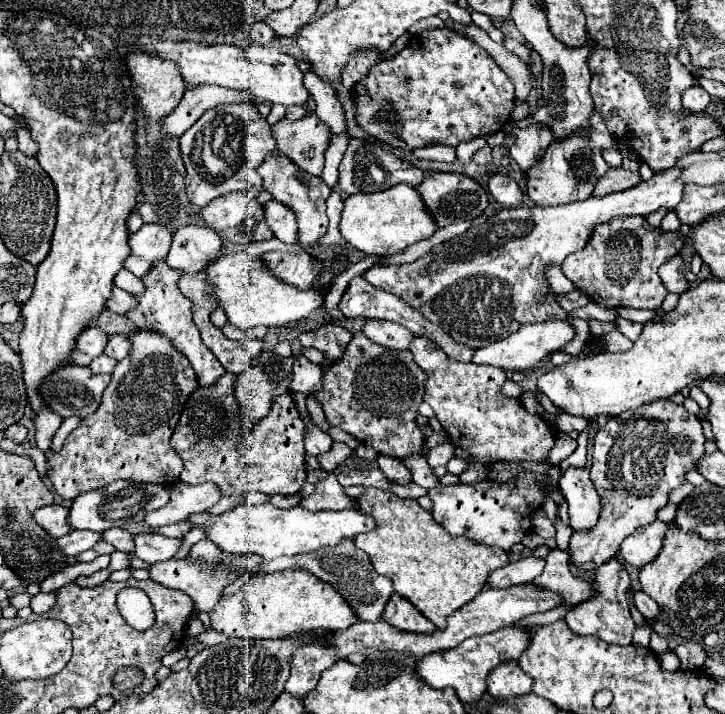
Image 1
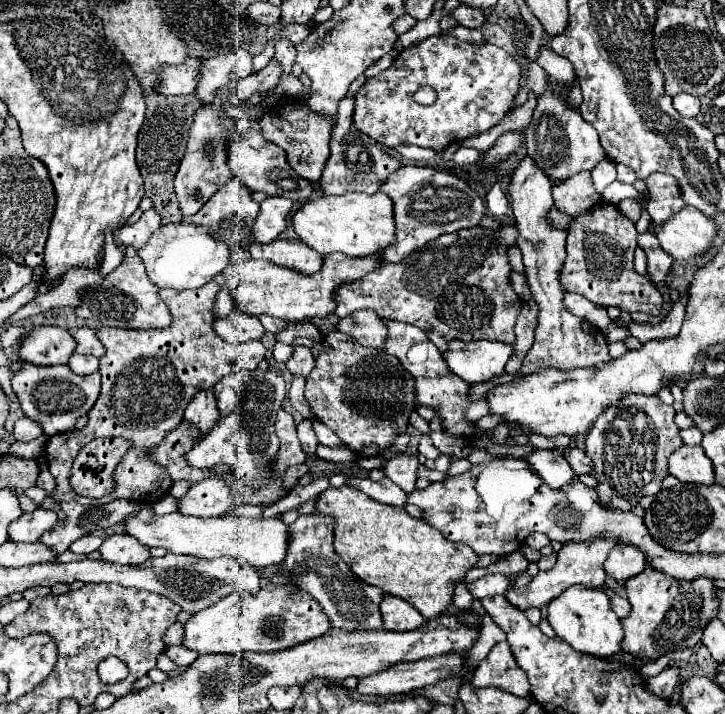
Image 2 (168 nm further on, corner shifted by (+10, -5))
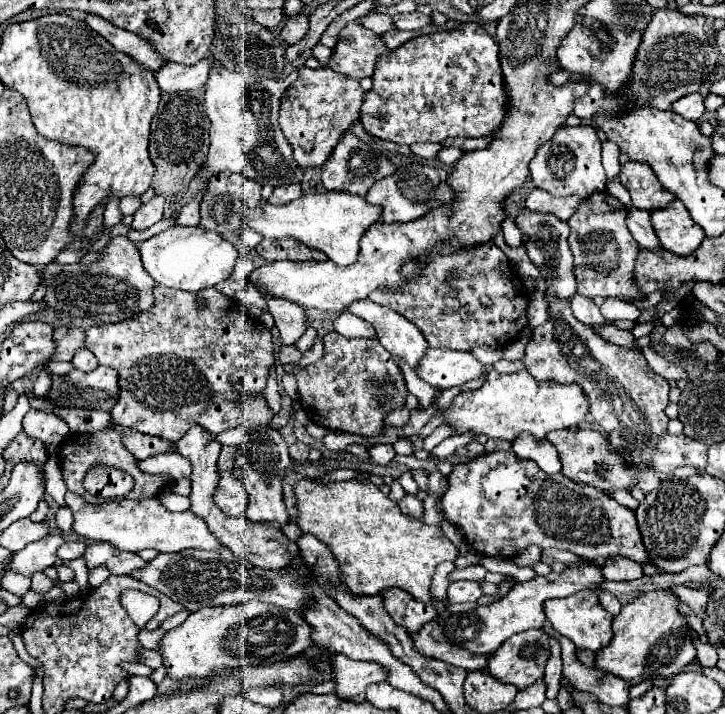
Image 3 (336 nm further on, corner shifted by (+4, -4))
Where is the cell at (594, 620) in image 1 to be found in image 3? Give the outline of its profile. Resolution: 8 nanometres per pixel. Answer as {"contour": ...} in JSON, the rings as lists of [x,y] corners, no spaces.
{"contour":[[[575,593],[563,599],[549,599],[545,603],[545,615],[549,619],[549,623],[553,625],[555,631],[559,631],[561,635],[569,637],[573,641],[573,645],[577,649],[591,649],[591,651],[599,651],[603,647],[607,647],[613,639],[613,617],[611,613],[607,613],[601,603],[599,597],[595,593]]]}

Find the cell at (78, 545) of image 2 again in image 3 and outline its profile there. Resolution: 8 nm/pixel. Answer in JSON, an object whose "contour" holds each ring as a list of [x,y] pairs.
{"contour":[[[69,541],[69,543],[59,547],[59,559],[63,559],[63,561],[77,559],[77,557],[81,557],[85,553],[85,549],[87,549],[85,541]]]}

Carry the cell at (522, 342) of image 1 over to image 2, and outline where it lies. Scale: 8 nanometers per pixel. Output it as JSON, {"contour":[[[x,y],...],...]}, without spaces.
{"contour":[[[489,340],[469,342],[463,350],[443,354],[445,364],[453,374],[457,374],[467,384],[477,384],[489,380],[493,374],[503,374],[503,368],[513,354],[513,346]]]}

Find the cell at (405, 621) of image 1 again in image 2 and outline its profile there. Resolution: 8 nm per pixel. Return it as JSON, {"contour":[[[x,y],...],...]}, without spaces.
{"contour":[[[383,596],[381,600],[381,614],[383,614],[383,628],[385,630],[417,630],[425,624],[425,618],[413,608],[409,602],[397,598],[397,596]]]}

